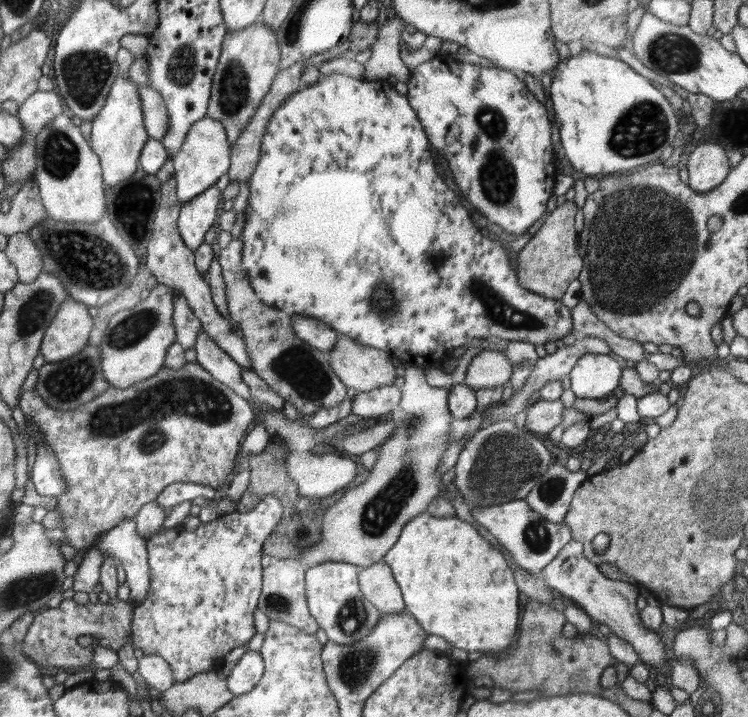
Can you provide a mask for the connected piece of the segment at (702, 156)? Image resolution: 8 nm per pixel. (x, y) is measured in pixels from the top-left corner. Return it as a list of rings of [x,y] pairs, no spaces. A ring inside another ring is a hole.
[[[698,144],[690,154],[687,185],[699,193],[717,187],[730,173],[729,152],[720,144]]]

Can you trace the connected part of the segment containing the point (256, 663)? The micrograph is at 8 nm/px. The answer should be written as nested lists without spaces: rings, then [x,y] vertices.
[[[246,650],[230,675],[227,676],[228,689],[236,697],[242,696],[258,684],[264,674],[264,669],[264,661],[260,652]]]

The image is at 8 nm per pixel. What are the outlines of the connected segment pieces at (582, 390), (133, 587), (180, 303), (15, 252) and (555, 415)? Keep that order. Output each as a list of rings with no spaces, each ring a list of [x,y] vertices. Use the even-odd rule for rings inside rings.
[[[585,354],[569,373],[572,392],[578,398],[607,398],[619,392],[622,372],[622,366],[607,354]]]
[[[133,519],[122,520],[118,526],[104,532],[95,543],[99,551],[108,553],[124,568],[125,583],[130,588],[130,602],[140,605],[150,589],[150,567],[147,559],[146,538],[140,536]]]
[[[177,294],[174,297],[174,329],[176,329],[176,341],[181,344],[185,350],[194,348],[198,334],[202,332],[202,321],[194,316],[194,311],[188,306],[187,300]]]
[[[20,232],[18,236],[10,238],[4,251],[16,266],[20,282],[30,284],[43,271],[42,254],[26,233]]]
[[[542,398],[526,408],[526,426],[531,434],[549,434],[562,421],[564,404],[560,399],[547,401]]]

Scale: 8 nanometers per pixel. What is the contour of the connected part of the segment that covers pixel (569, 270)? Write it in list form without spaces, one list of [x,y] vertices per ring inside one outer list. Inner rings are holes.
[[[567,200],[546,215],[542,228],[530,238],[530,242],[515,256],[514,270],[518,284],[530,292],[549,299],[561,299],[568,285],[579,277],[583,260],[578,254],[577,232],[574,217],[579,211],[574,201]]]

